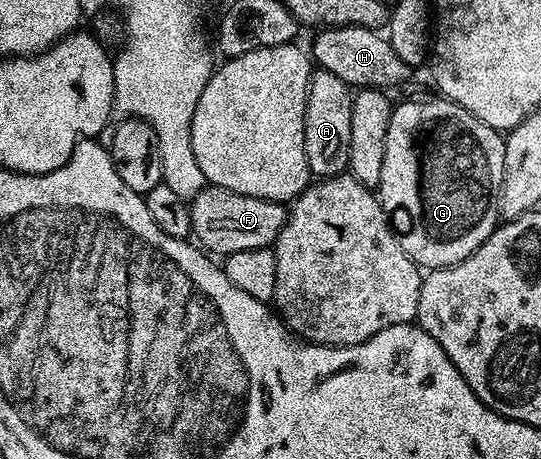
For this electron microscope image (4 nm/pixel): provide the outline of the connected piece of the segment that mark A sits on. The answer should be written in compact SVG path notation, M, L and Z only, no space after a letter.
M319 67L311 71L304 114L304 154L315 177L341 176L349 169L353 101L351 85L336 78L336 74Z

